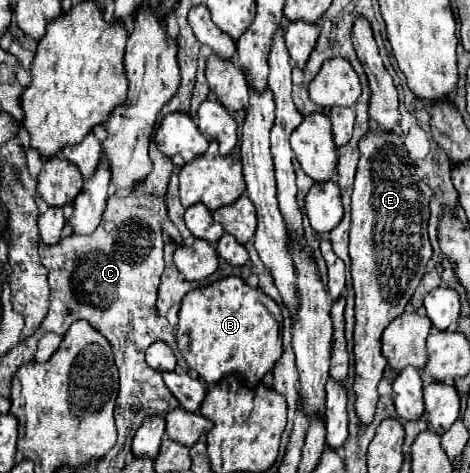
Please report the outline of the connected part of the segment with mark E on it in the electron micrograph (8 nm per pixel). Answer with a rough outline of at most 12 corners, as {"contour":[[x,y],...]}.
{"contour":[[370,22],[372,90],[352,192],[356,414],[374,418],[384,328],[432,256],[430,186],[402,134]]}

